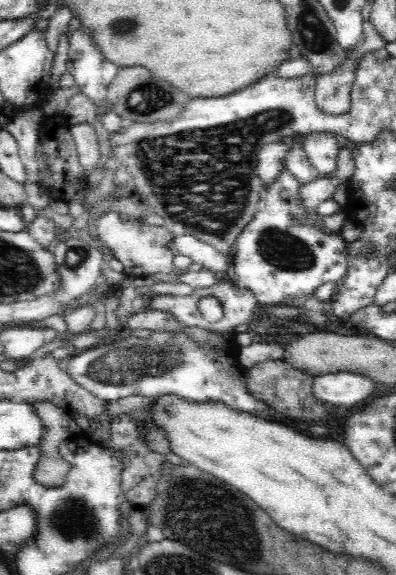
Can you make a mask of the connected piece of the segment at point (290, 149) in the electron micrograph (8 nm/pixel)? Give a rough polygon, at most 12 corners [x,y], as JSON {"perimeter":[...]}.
{"perimeter":[[310,134],[284,137],[284,165],[301,183],[319,177],[303,148]]}

